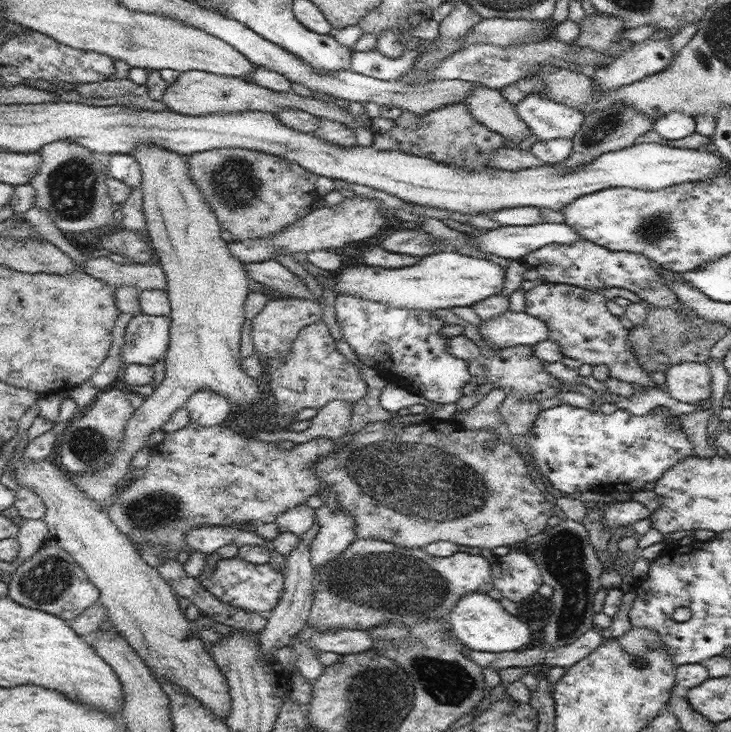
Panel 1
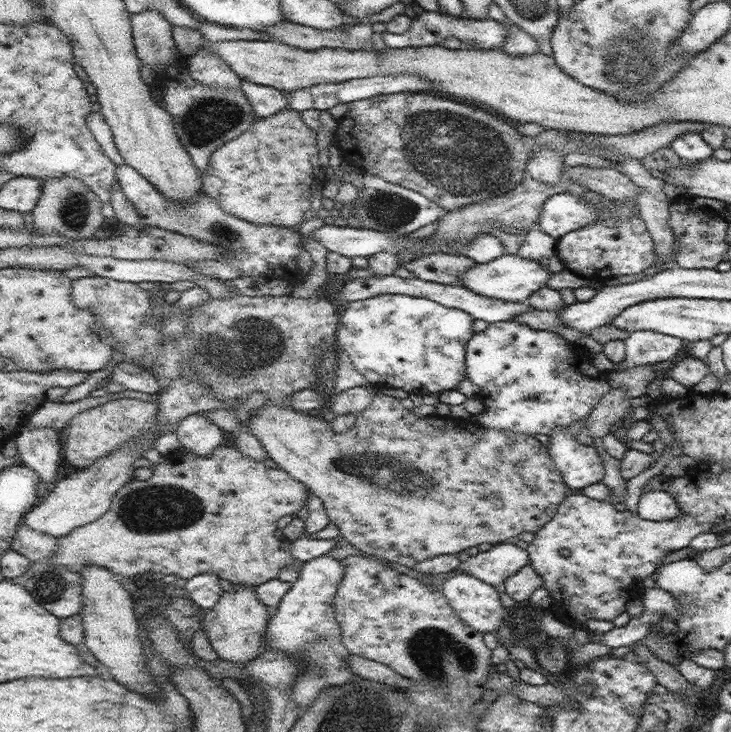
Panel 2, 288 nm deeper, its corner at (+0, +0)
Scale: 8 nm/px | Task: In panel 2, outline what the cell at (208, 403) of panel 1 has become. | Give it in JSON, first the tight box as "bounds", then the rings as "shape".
{"bounds":[175,412,223,456],"shape":[[[207,412],[191,414],[175,424],[175,434],[179,440],[179,452],[193,452],[199,456],[211,456],[223,440],[223,430],[207,418]]]}

